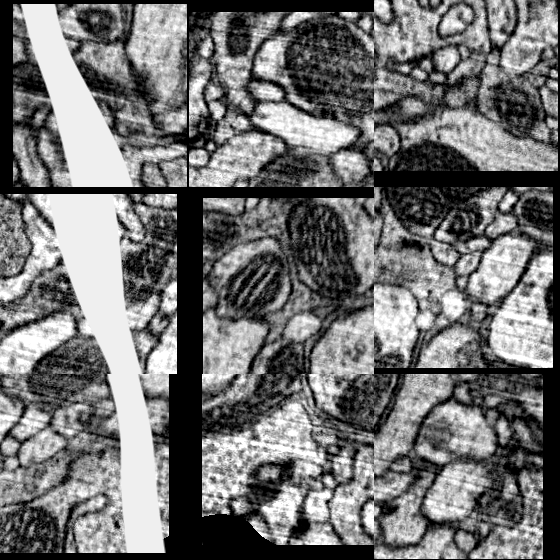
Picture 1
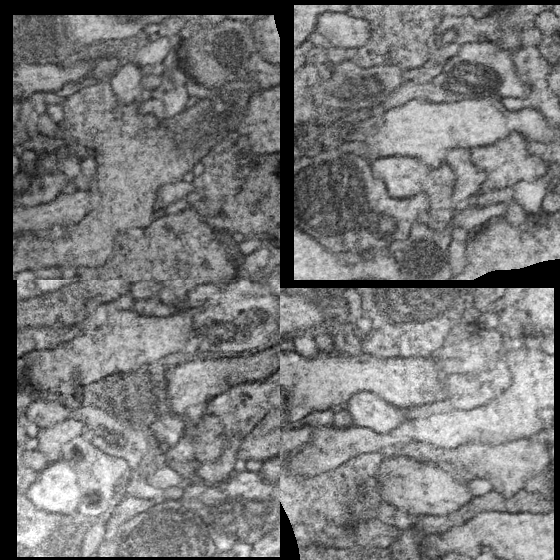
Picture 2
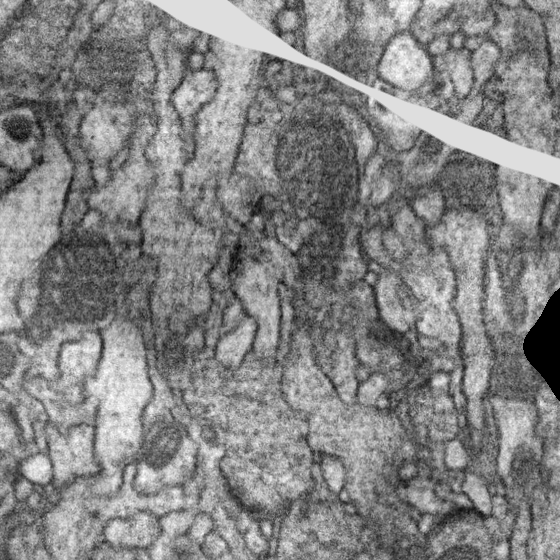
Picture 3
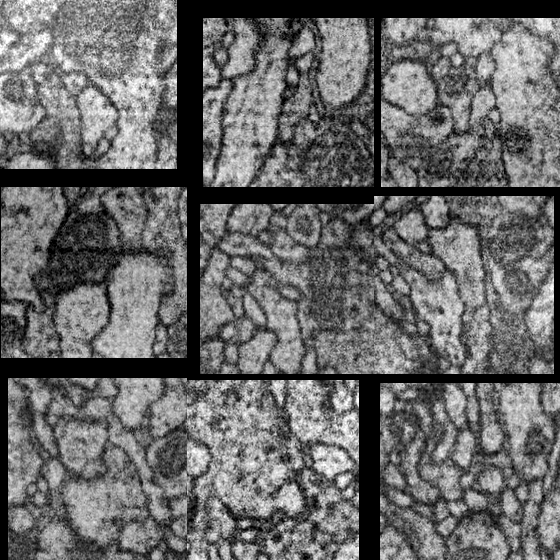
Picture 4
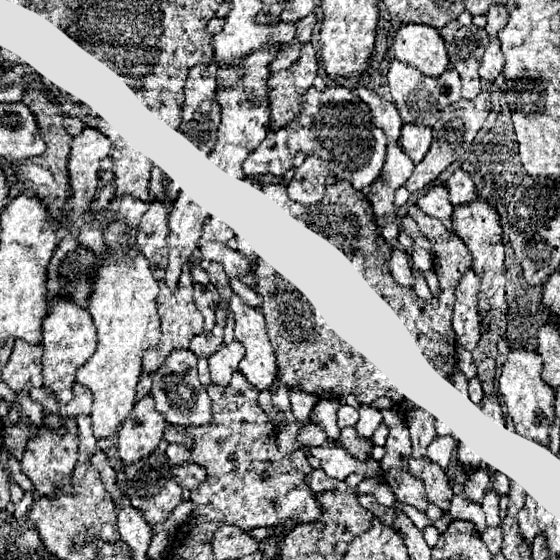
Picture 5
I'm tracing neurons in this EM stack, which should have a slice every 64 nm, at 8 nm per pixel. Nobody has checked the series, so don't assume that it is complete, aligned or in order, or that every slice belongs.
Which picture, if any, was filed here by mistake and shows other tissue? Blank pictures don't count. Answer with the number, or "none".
1

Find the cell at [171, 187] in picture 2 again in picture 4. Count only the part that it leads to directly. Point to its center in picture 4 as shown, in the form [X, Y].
[328, 460]

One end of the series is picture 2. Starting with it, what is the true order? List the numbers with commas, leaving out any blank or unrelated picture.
2, 3, 4, 5

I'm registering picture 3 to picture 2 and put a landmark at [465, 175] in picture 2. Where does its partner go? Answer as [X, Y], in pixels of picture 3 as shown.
[68, 416]

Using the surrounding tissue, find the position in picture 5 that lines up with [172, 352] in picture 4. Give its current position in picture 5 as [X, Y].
[155, 386]

